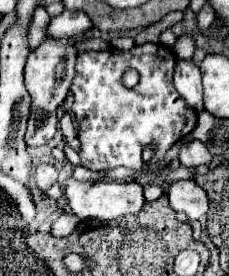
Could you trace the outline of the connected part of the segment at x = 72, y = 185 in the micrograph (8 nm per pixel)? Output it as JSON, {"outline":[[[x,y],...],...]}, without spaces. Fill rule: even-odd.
{"outline":[[[69,176],[65,180],[63,188],[65,188],[65,196],[69,200],[71,210],[81,220],[87,220],[87,218],[97,218],[97,220],[103,220],[103,222],[117,220],[117,218],[123,218],[123,216],[129,216],[129,214],[137,214],[141,210],[143,202],[145,202],[143,188],[133,178],[131,180],[105,180],[105,178],[75,180],[73,176]]]}

